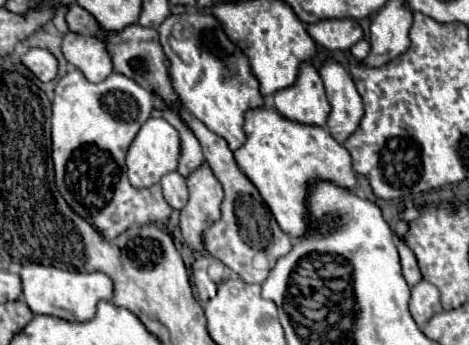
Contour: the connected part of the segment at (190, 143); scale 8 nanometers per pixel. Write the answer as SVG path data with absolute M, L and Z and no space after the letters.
M165 109L165 111L153 111L157 117L163 117L163 119L167 119L175 129L177 129L177 133L179 133L179 137L181 137L181 155L179 155L179 173L183 175L183 177L187 177L191 171L195 171L195 167L199 167L199 163L203 163L205 159L203 159L203 151L201 151L201 147L199 147L199 141L195 139L195 135L191 133L191 129L175 115L175 113L171 113L169 109Z

